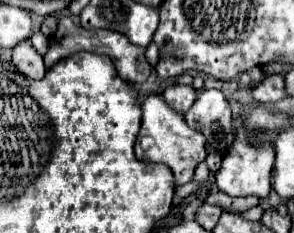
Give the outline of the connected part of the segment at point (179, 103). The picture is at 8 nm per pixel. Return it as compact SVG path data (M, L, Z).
M172 84L164 90L164 100L180 114L186 114L188 108L194 104L196 100L196 90L192 86L184 86L184 84Z

